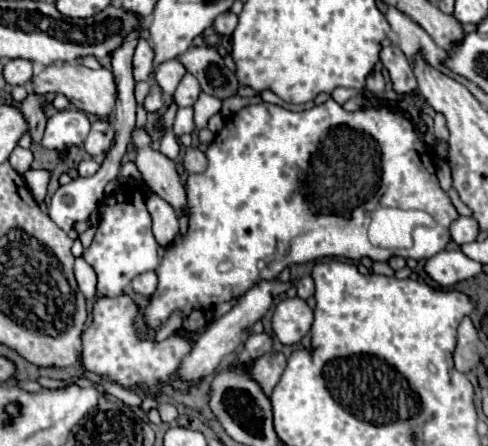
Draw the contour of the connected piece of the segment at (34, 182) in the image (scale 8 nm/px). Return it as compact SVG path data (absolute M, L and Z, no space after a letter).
M28 170L22 174L24 182L28 184L34 200L38 204L42 204L44 196L46 196L46 186L48 186L48 180L50 180L50 174L46 170Z

